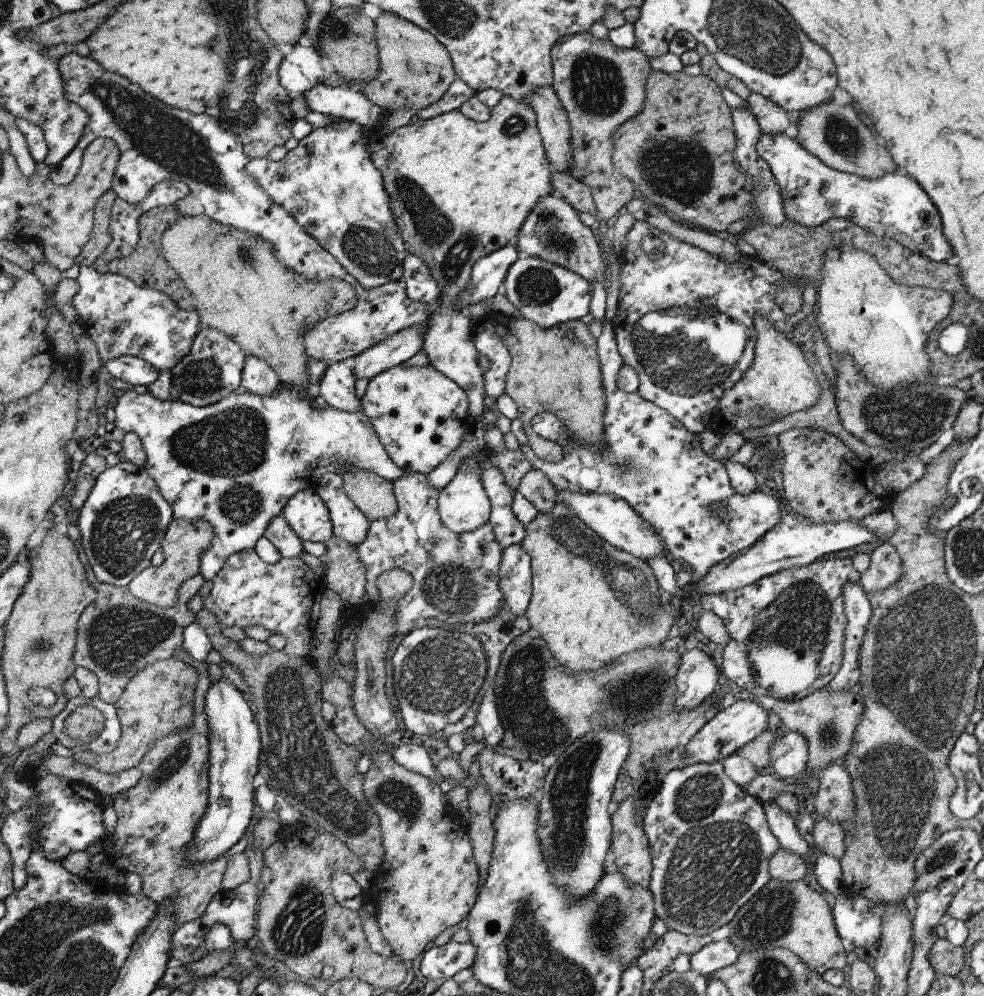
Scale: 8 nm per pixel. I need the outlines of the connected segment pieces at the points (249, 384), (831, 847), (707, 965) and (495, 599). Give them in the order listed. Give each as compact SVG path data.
M246 354L240 388L257 395L267 395L280 386L276 371L263 359Z
M814 816L814 830L812 830L812 838L817 848L814 854L818 851L825 852L826 854L842 858L846 854L844 847L844 828L836 820L829 819L828 817Z
M726 938L697 949L691 956L691 968L697 973L707 976L734 964L739 956L740 952Z
M404 473L404 476L396 479L393 484L399 503L398 511L388 518L372 521L367 539L356 547L360 560L367 568L366 600L368 600L369 609L352 614L351 619L344 618L343 626L350 622L359 622L364 618L366 612L372 610L372 603L378 598L377 584L375 583L378 574L387 572L394 567L401 567L408 571L415 580L415 587L411 588L406 598L399 602L398 614L396 614L396 618L398 618L397 635L408 636L409 632L424 627L424 625L429 628L451 631L454 628L463 627L466 623L478 625L493 619L499 610L504 608L503 604L506 600L499 587L503 552L501 551L502 545L496 540L494 525L488 522L472 532L468 531L462 534L449 529L439 515L440 491L430 486L427 473Z

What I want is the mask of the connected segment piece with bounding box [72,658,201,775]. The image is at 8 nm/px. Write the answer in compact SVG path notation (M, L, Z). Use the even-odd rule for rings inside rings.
M177 658L162 659L147 664L124 687L123 694L114 704L121 724L121 740L109 754L95 755L88 750L76 750L72 759L87 764L104 774L116 774L137 767L142 757L160 740L176 735L193 726L195 717L195 688L201 683L193 664Z

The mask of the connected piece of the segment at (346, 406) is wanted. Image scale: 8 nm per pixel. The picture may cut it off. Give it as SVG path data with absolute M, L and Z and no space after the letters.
M338 361L327 366L319 385L316 386L316 394L331 407L360 413L362 400L355 392L357 382L355 374L344 361Z

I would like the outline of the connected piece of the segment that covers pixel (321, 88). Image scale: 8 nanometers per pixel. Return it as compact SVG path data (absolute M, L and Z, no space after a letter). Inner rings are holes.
M318 83L314 88L310 88L310 90L302 93L301 96L311 111L352 119L368 128L375 126L376 122L379 122L382 116L384 116L382 109L377 104L370 102L362 92L354 88L347 88L346 86L332 87L324 83Z

